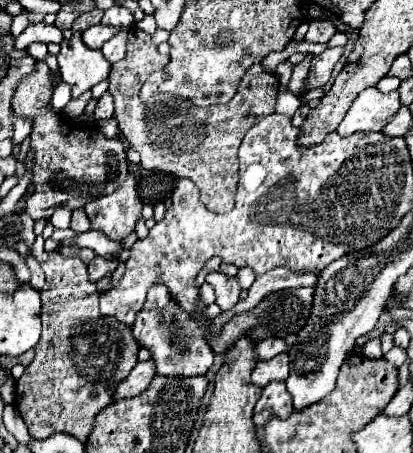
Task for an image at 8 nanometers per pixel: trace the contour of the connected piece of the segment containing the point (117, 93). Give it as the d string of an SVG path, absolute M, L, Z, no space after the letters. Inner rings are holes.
M132 27L128 31L126 57L112 65L108 91L114 97L114 117L128 145L142 157L142 167L148 171L170 173L178 179L190 177L200 189L200 201L212 213L228 213L234 207L238 185L238 147L246 131L266 115L274 113L278 95L278 77L266 73L260 65L252 65L244 75L238 93L226 105L196 107L190 101L172 99L172 95L154 95L148 103L138 99L140 89L150 73L164 69L166 55L160 55L152 37Z

